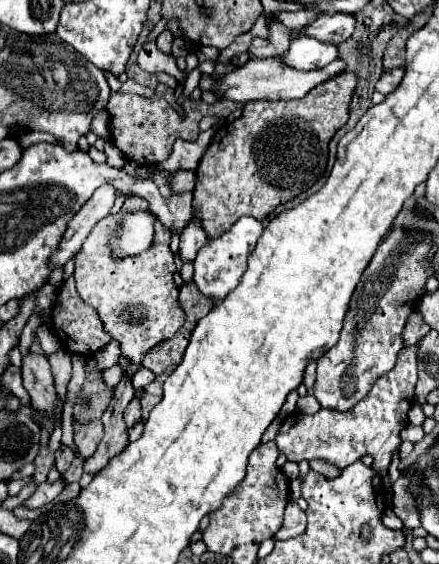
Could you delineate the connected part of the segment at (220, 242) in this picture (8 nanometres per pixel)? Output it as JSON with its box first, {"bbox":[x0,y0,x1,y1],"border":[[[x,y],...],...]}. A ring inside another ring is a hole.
{"bbox":[193,217,263,303],"border":[[[241,217],[229,231],[225,231],[221,237],[207,241],[207,245],[199,251],[197,259],[195,259],[195,275],[193,281],[197,285],[197,289],[211,297],[213,303],[219,303],[221,299],[225,299],[225,295],[229,291],[233,291],[233,287],[237,287],[241,275],[247,269],[247,257],[253,251],[257,239],[263,233],[263,223],[253,219],[253,217]]]}

